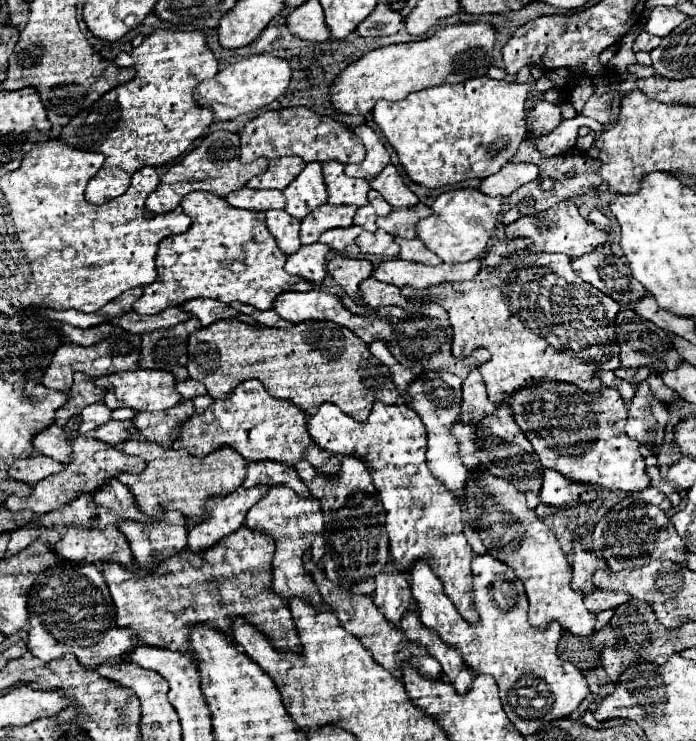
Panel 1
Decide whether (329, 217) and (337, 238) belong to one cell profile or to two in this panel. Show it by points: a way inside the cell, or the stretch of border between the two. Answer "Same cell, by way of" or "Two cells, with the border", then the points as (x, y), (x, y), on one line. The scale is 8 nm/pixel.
Two cells, with the border (318, 242), (319, 237), (322, 236), (324, 232), (327, 232), (329, 229), (347, 228), (352, 227), (354, 224)

